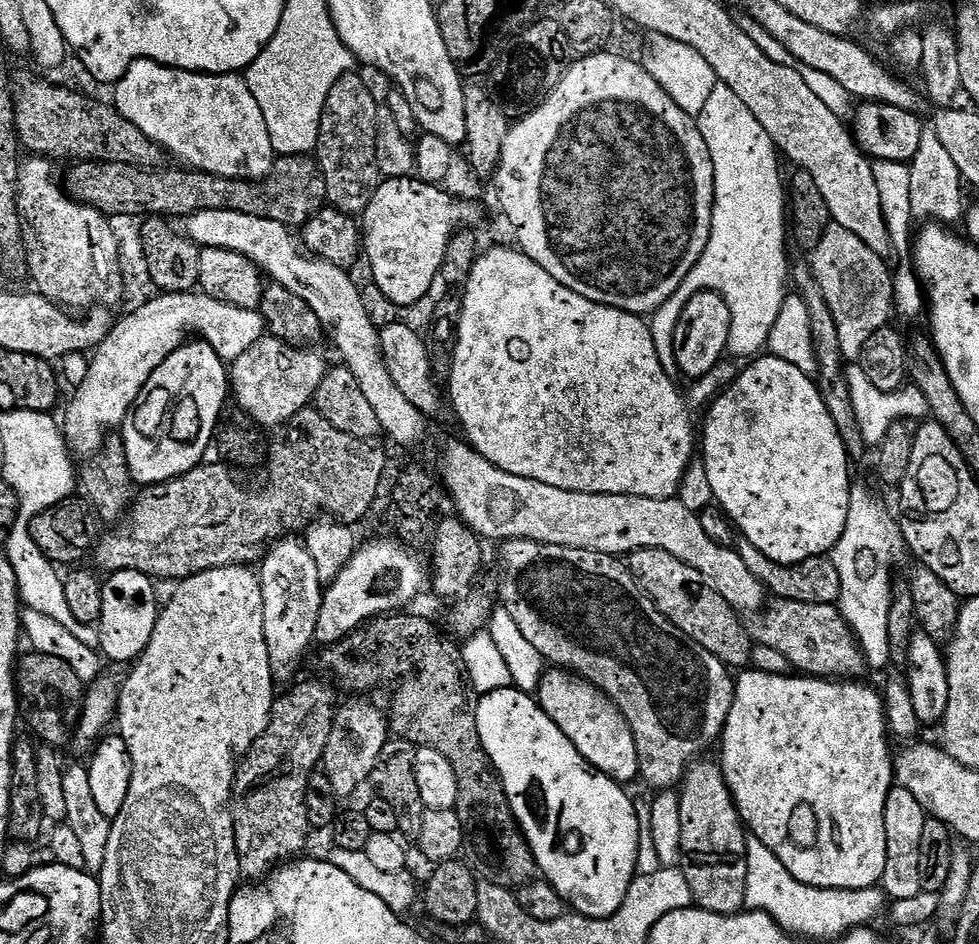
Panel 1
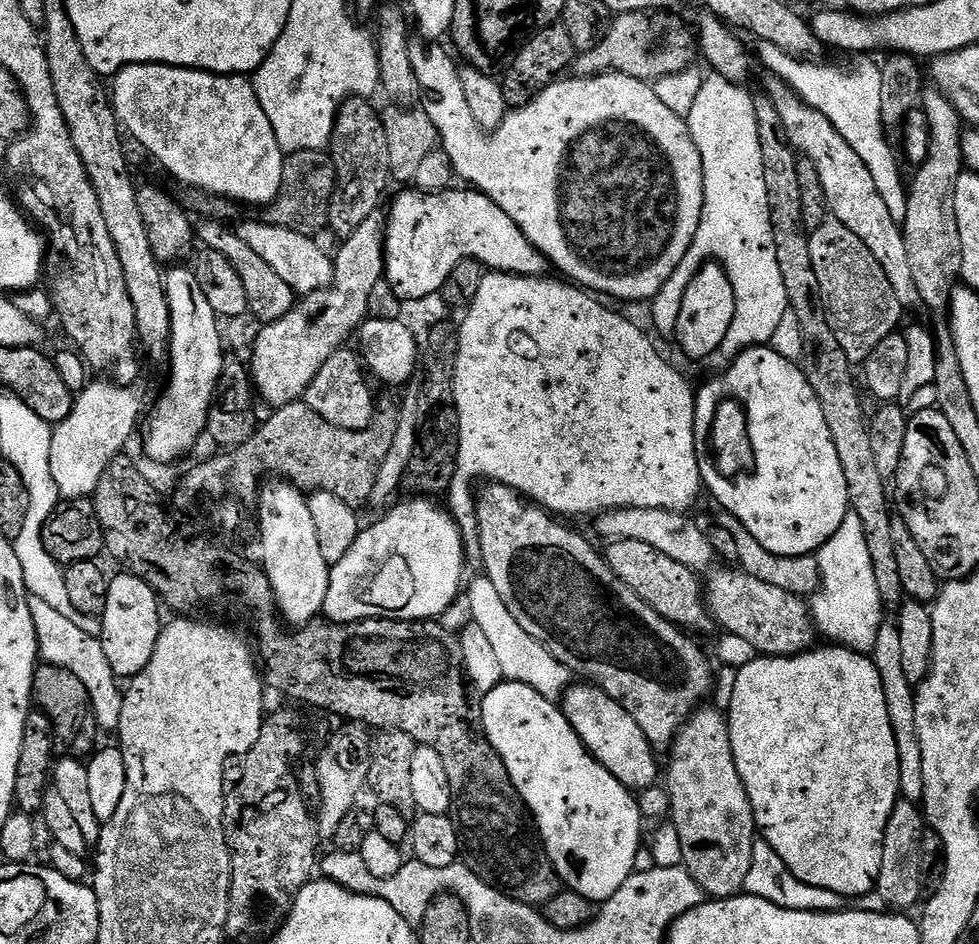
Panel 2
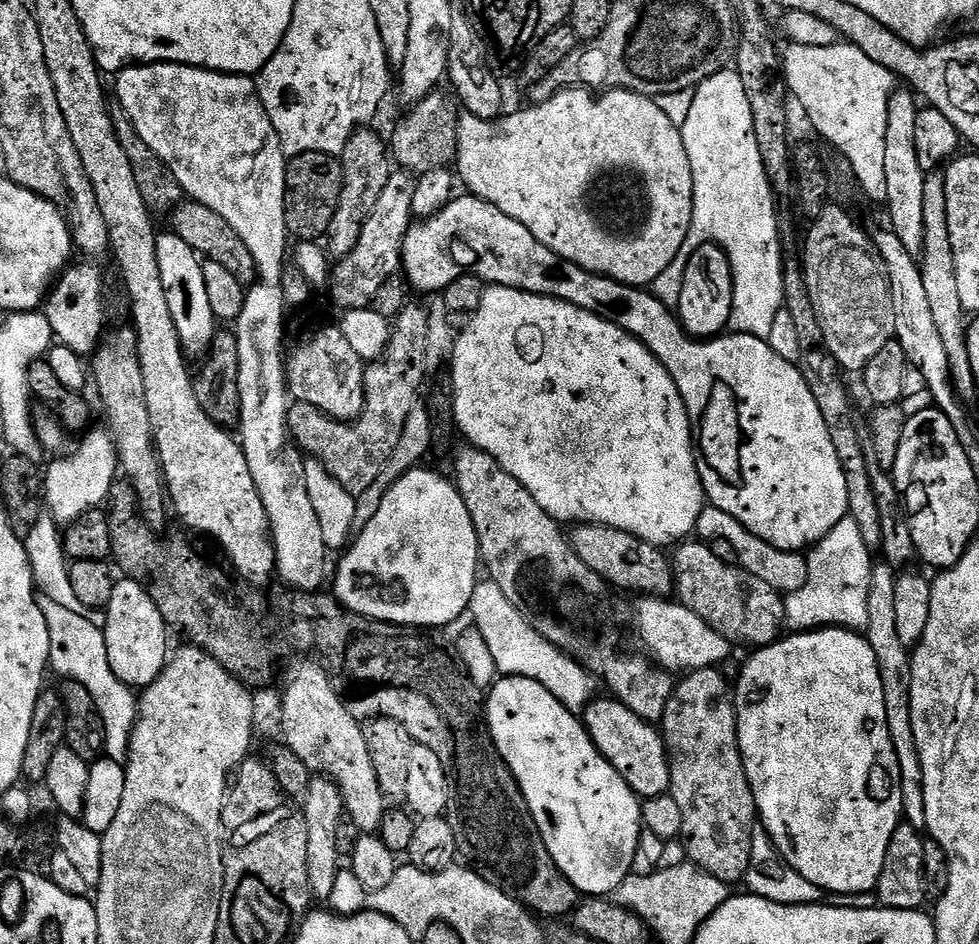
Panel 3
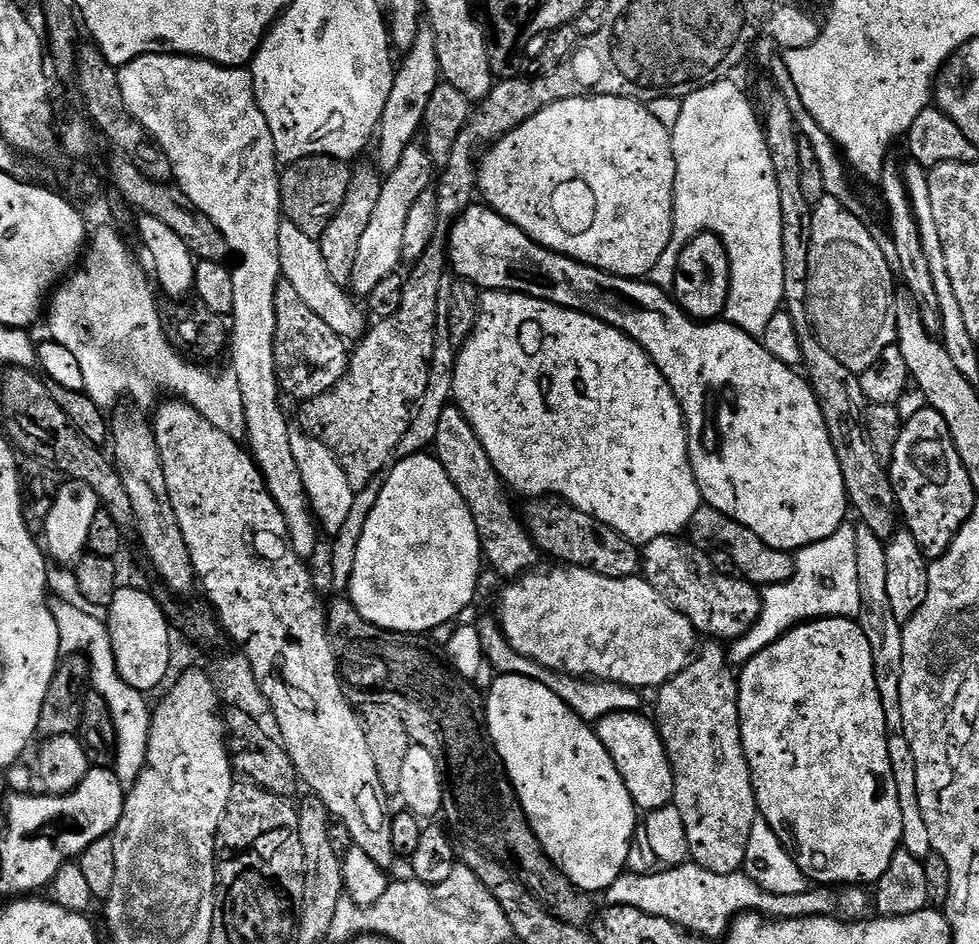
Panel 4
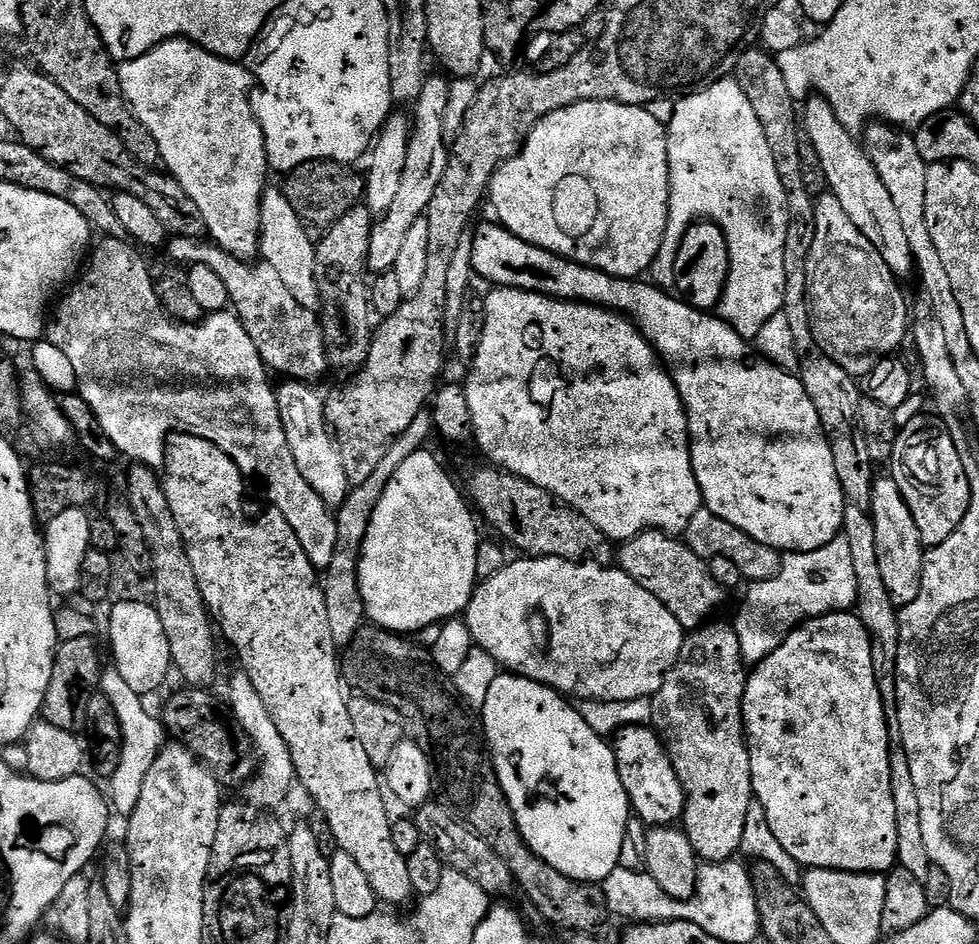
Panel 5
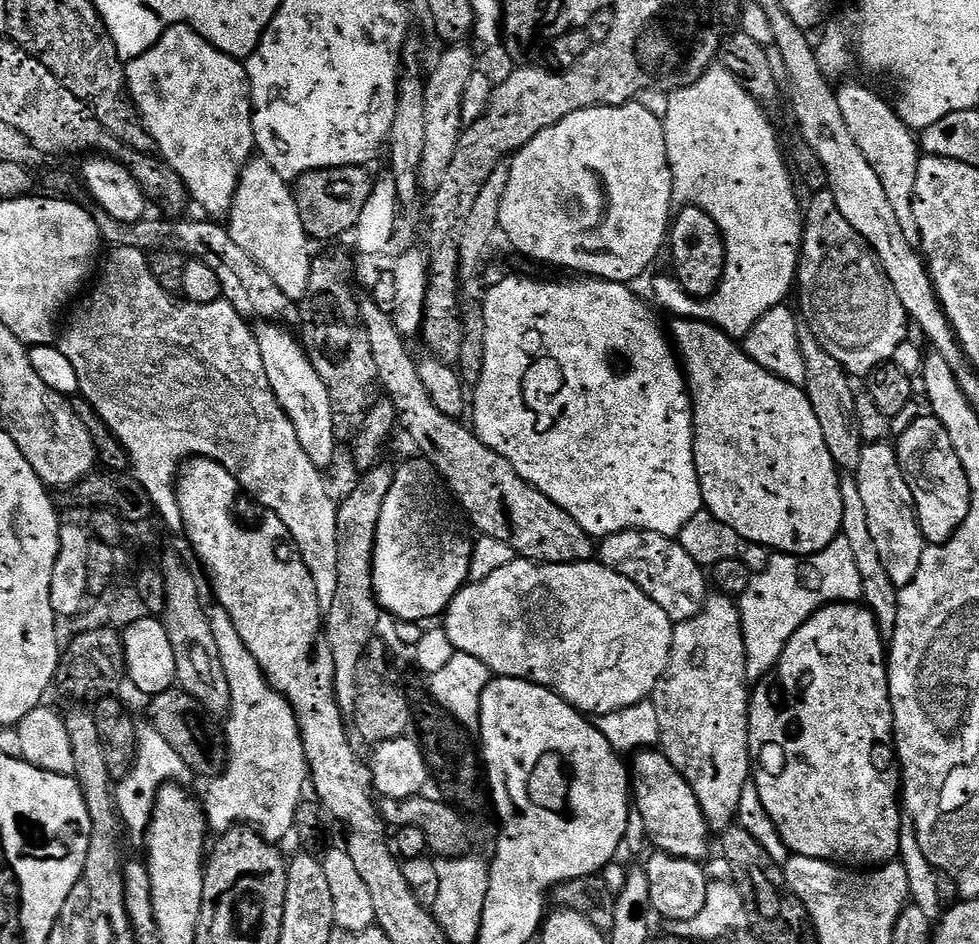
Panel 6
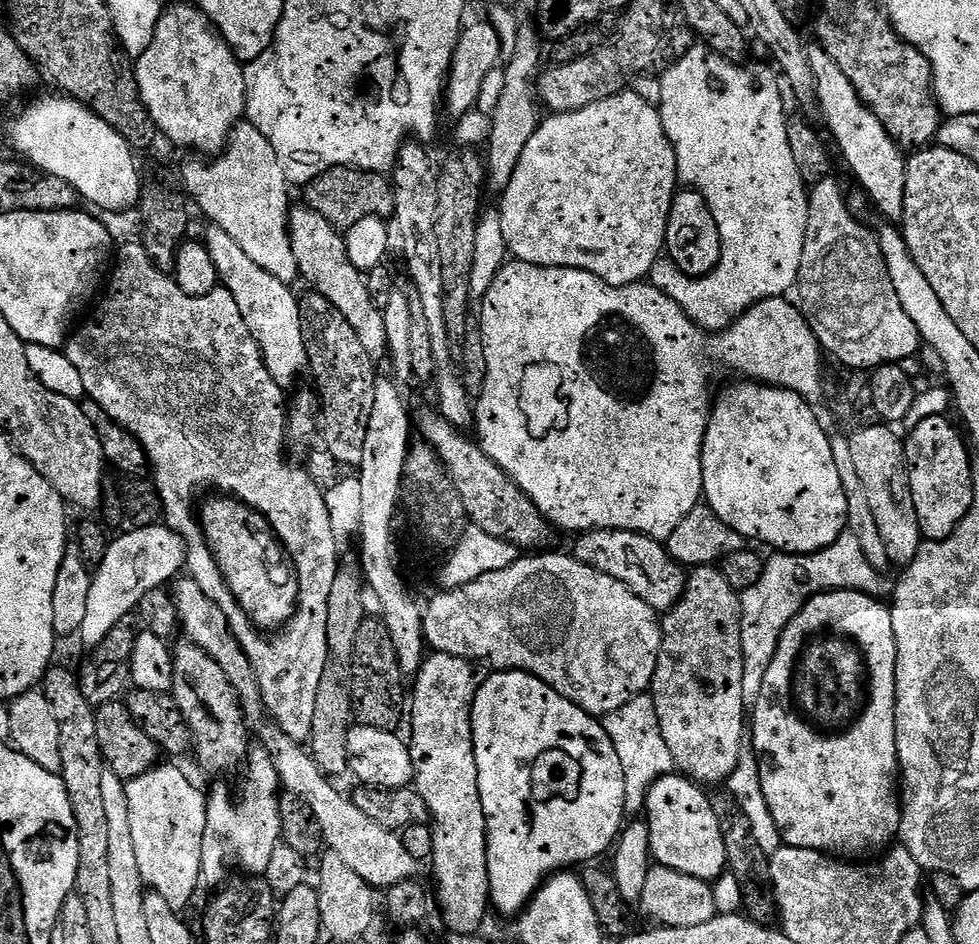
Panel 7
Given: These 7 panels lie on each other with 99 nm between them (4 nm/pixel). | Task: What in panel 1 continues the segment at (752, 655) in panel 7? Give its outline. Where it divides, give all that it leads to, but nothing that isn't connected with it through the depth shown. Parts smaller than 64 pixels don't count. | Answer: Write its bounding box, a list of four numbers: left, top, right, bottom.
[830,487,906,669]

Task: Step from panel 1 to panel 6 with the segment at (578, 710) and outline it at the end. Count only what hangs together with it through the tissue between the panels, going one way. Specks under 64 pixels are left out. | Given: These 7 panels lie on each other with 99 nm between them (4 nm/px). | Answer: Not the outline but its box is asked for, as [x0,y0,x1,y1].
[630,750,710,861]

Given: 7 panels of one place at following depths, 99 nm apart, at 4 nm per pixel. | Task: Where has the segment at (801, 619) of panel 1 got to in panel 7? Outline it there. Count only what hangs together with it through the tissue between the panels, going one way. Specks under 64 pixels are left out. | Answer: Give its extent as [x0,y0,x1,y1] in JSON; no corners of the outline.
[574,528,686,614]

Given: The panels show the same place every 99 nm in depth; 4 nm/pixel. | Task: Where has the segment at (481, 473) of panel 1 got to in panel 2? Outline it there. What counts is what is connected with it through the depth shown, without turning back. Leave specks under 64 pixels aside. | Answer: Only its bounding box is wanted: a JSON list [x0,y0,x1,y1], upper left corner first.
[594,508,714,570]

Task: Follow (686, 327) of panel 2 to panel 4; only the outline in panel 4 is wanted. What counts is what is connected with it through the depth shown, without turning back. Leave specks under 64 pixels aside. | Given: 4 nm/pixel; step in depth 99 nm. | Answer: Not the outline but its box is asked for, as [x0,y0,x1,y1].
[674,232,732,322]

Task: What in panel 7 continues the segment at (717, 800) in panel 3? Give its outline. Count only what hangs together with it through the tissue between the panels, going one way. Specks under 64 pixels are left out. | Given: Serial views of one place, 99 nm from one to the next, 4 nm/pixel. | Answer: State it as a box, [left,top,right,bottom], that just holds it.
[650,566,746,786]

